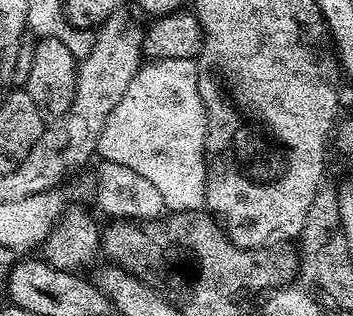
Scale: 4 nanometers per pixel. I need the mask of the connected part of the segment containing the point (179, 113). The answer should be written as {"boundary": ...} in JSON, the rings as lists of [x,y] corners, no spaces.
{"boundary":[[[194,60],[143,63],[128,82],[124,98],[100,130],[97,155],[120,162],[152,182],[170,212],[196,212],[206,203],[206,111],[200,98],[198,66]]]}

